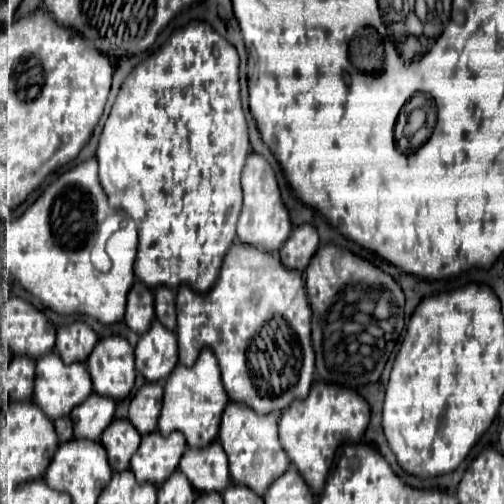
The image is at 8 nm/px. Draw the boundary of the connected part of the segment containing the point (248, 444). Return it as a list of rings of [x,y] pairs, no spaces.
[[[230,401],[222,415],[218,439],[228,455],[232,483],[250,487],[250,491],[254,491],[260,497],[266,493],[266,487],[270,487],[270,483],[274,483],[274,479],[284,475],[290,467],[288,455],[284,453],[280,439],[278,439],[278,415],[276,413],[258,415],[250,407]]]

